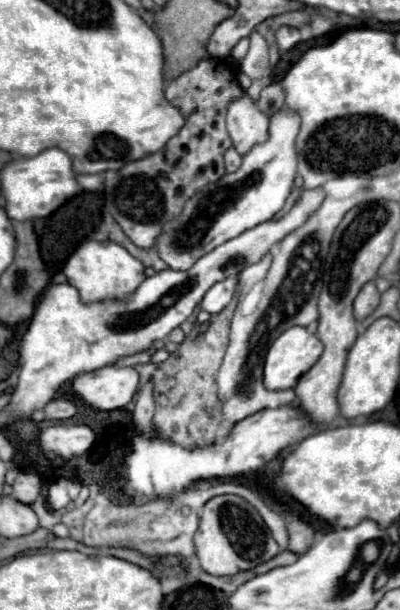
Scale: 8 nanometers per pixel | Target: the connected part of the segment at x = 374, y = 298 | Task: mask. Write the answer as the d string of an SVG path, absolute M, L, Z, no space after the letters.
M368 282L366 286L362 286L362 290L358 292L356 300L354 300L354 316L358 322L366 320L378 306L380 302L380 292L376 290L374 282Z

